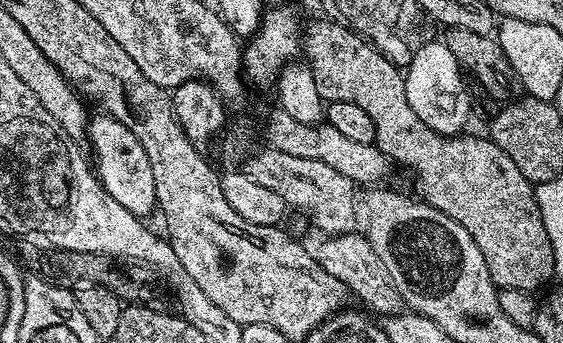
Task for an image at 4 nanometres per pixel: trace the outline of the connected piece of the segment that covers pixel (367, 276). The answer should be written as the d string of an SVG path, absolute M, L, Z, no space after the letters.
M366 234L333 235L322 241L324 243L320 245L319 251L317 250L321 269L325 269L325 273L333 273L333 277L345 284L354 298L356 295L364 303L362 306L368 312L377 311L379 316L386 317L400 314L404 310L405 304L397 293L397 285L393 285L393 277L389 277L389 269L385 269L381 257L373 253L373 245L369 245Z

